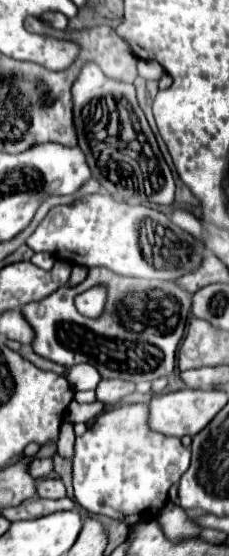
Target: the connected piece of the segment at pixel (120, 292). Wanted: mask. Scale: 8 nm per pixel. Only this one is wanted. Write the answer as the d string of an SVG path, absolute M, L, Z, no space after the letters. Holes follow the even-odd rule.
M93 267L93 269L89 269L87 279L83 283L79 283L75 287L63 285L55 293L51 293L51 297L25 305L21 309L21 313L35 329L33 351L37 355L51 359L51 361L65 365L65 367L71 367L77 363L91 363L97 367L97 371L105 379L117 377L123 381L141 383L141 381L155 381L155 379L165 377L173 371L175 353L177 353L179 341L183 337L189 309L191 309L191 293L183 291L183 287L177 285L175 281L159 281L159 279L157 281L143 281L143 279L135 279L135 277L123 277L121 279L121 275L117 275L105 267ZM95 285L107 287L107 307L99 319L87 319L85 315L81 315L77 311L73 299L79 293L83 293Z

